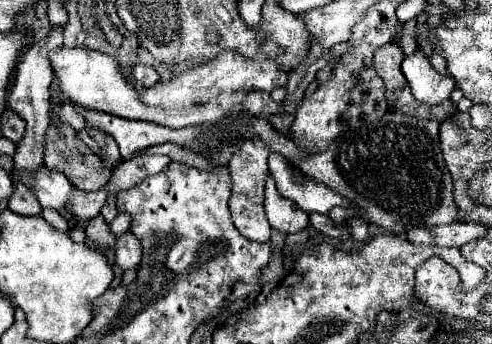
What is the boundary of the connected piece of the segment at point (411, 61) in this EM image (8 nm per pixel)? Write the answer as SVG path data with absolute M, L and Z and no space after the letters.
M420 49L404 57L402 73L412 89L412 95L418 101L428 105L438 105L450 99L450 93L454 89L454 79L436 73L436 69L430 65L430 61L424 57Z

